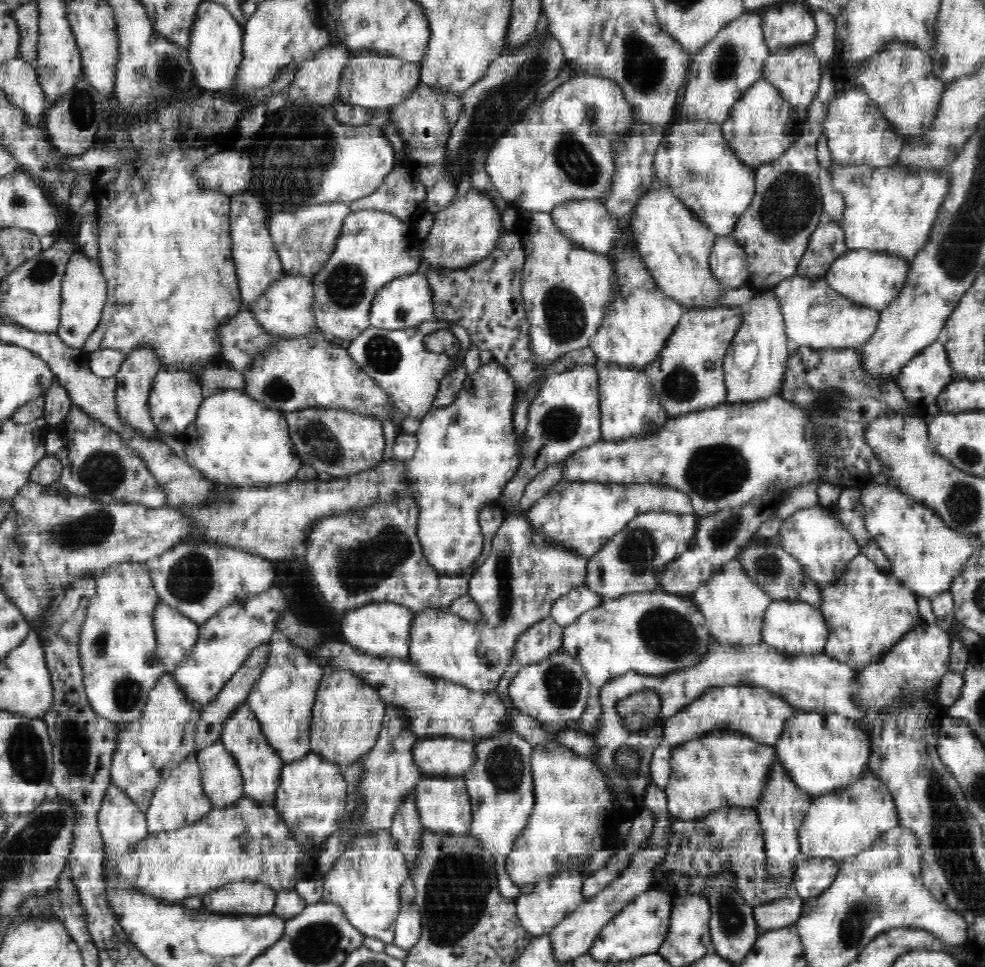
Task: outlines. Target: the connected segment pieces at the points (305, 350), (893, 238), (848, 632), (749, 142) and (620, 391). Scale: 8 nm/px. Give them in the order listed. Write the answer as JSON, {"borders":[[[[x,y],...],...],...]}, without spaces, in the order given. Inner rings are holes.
{"borders":[[[[316,329],[308,336],[272,335],[272,345],[264,352],[258,352],[256,360],[252,360],[252,364],[244,370],[244,392],[252,399],[264,403],[268,408],[283,413],[310,408],[310,406],[323,406],[332,409],[348,408],[352,412],[363,412],[364,416],[368,416],[368,412],[371,412],[371,416],[384,422],[388,418],[392,419],[389,395],[360,368],[359,364],[356,364],[355,360],[352,360],[350,352],[346,352],[338,344],[328,344],[324,340],[324,334],[315,331]]],[[[833,164],[830,170],[830,180],[832,188],[836,192],[842,192],[845,202],[844,210],[844,234],[846,247],[852,251],[853,249],[866,249],[880,253],[888,253],[896,257],[901,257],[911,262],[916,256],[918,250],[924,248],[924,244],[928,242],[928,234],[931,234],[932,224],[936,218],[938,208],[942,206],[944,200],[950,192],[951,179],[945,172],[918,171],[917,176],[922,178],[920,190],[914,194],[906,192],[904,186],[904,178],[907,168],[900,164],[894,164],[891,167],[876,167],[870,165],[838,165]]],[[[862,552],[847,564],[842,578],[830,587],[821,588],[822,603],[819,610],[828,625],[828,638],[823,653],[835,657],[837,661],[858,670],[870,663],[878,663],[887,652],[900,642],[900,639],[916,624],[923,621],[918,614],[917,594],[903,585],[903,581],[892,574],[884,574]]],[[[764,77],[756,80],[740,100],[732,106],[728,118],[721,124],[722,133],[732,152],[744,164],[757,169],[782,156],[799,139],[803,117]]],[[[598,361],[595,365],[599,379],[601,410],[601,438],[621,441],[636,437],[655,435],[669,416],[652,389],[652,381],[641,369],[626,365],[612,365]]]]}

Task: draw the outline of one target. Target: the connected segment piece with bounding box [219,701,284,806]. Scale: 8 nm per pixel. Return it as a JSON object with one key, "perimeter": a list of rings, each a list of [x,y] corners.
{"perimeter":[[[246,701],[240,703],[236,710],[227,716],[219,741],[232,754],[240,768],[245,797],[256,803],[273,806],[276,802],[276,792],[279,791],[284,762],[266,741],[261,724]]]}

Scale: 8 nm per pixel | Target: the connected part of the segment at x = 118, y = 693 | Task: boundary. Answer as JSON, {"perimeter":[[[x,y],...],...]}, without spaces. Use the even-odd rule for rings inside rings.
{"perimeter":[[[118,562],[95,578],[96,592],[81,625],[79,657],[92,710],[116,723],[142,716],[150,691],[167,670],[156,654],[154,612],[160,598],[145,563]]]}

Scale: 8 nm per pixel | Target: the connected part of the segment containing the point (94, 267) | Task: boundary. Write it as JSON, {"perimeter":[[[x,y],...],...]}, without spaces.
{"perimeter":[[[74,253],[68,262],[64,279],[62,280],[61,287],[61,316],[59,322],[59,330],[55,332],[68,346],[72,348],[80,348],[84,349],[84,344],[86,344],[86,340],[88,340],[88,336],[96,330],[96,328],[100,325],[104,305],[107,301],[107,285],[106,279],[104,279],[104,274],[102,270],[99,268],[99,264],[95,262],[92,258],[88,258],[84,256],[84,254]]]}

